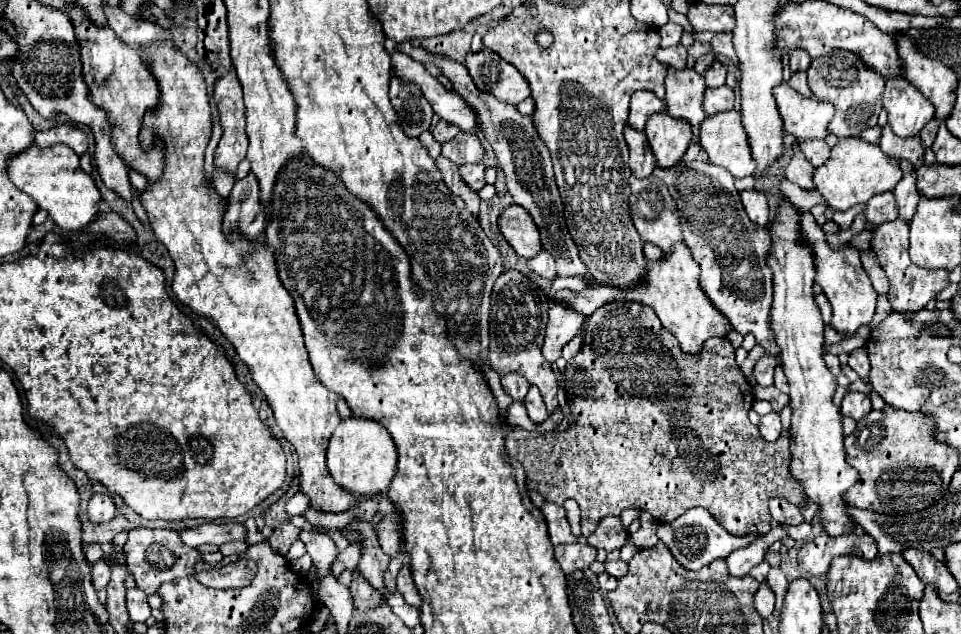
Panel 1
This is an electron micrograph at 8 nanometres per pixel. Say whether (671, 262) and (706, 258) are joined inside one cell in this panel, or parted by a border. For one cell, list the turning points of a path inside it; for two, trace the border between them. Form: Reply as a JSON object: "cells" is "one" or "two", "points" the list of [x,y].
{"cells":"two","points":[[683,244],[690,248],[694,261],[699,265],[700,287],[708,295],[710,301],[726,315],[733,329]]}

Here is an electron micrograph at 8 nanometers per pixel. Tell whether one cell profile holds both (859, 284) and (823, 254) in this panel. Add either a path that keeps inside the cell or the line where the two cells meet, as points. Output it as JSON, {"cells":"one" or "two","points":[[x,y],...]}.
{"cells":"one","points":[[849,273]]}

